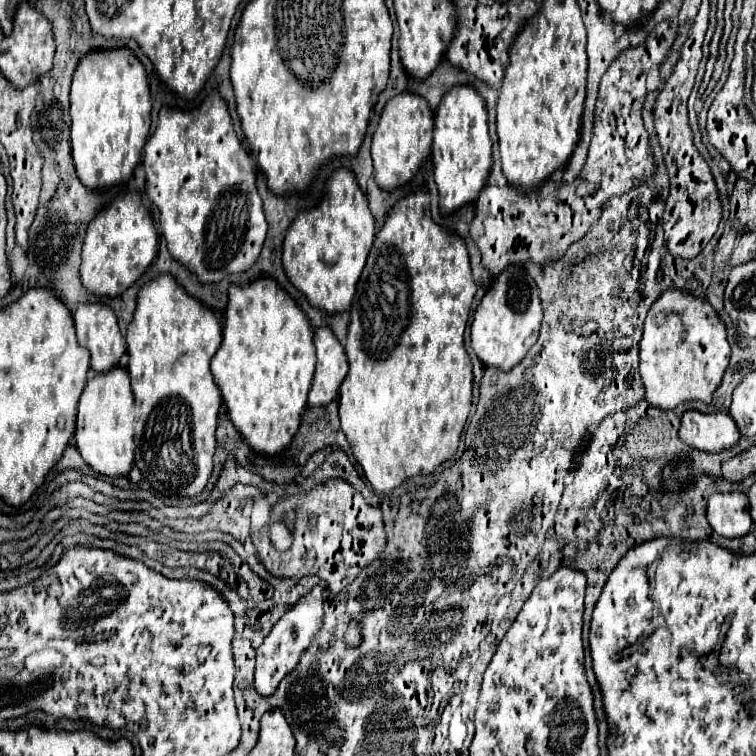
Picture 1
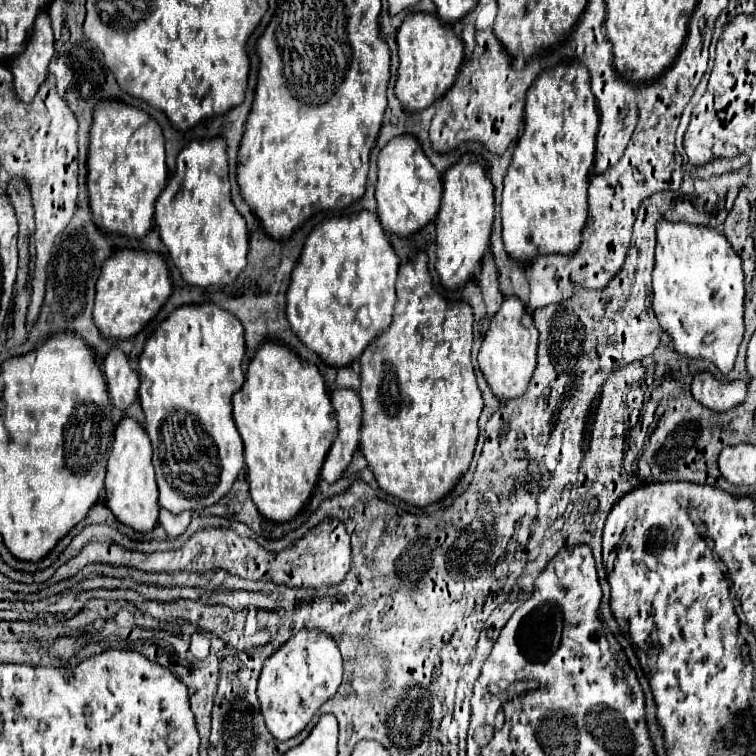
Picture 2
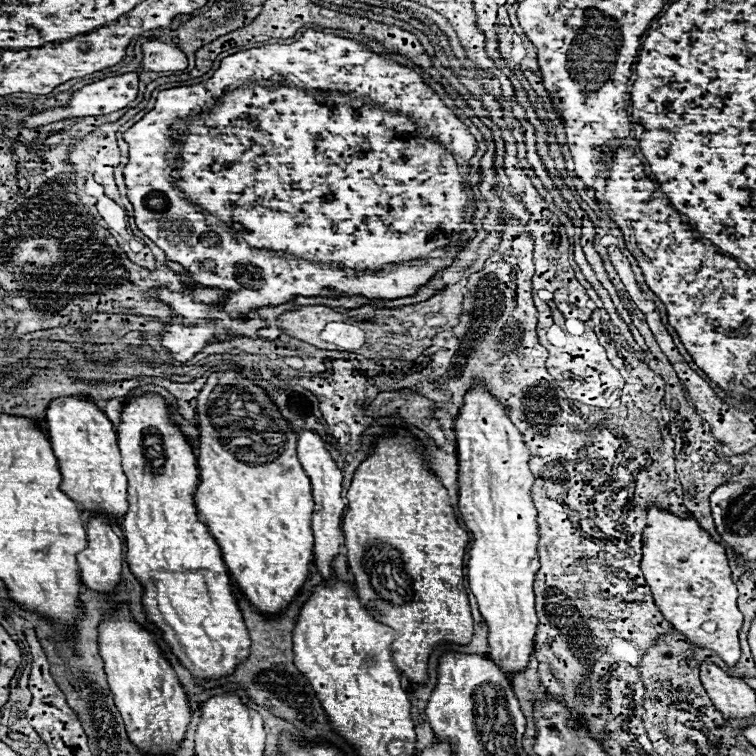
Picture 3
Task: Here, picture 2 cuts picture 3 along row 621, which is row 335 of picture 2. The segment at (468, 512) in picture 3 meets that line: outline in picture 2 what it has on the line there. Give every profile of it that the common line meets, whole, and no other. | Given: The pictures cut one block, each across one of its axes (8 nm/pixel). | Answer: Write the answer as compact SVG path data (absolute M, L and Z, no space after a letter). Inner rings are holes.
M504 298L500 310L490 320L490 328L482 340L480 352L478 352L478 364L480 370L490 386L490 390L500 400L510 400L528 388L528 382L532 378L534 366L536 366L536 344L538 344L538 330L534 328L532 316L526 312L524 304L516 298Z

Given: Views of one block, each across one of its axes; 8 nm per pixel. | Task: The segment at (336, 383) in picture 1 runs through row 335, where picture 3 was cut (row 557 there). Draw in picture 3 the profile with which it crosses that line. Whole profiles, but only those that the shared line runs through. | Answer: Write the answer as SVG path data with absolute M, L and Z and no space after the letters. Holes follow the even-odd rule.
M300 430L298 432L298 458L300 464L304 468L304 472L308 474L310 482L312 482L312 494L314 494L314 512L312 512L312 530L314 530L314 562L318 572L328 578L328 572L332 572L332 560L334 556L340 554L342 550L342 528L340 528L340 520L344 514L344 502L342 502L342 470L336 466L336 462L332 460L330 452L326 450L324 440L320 438L320 434L312 432L312 430Z

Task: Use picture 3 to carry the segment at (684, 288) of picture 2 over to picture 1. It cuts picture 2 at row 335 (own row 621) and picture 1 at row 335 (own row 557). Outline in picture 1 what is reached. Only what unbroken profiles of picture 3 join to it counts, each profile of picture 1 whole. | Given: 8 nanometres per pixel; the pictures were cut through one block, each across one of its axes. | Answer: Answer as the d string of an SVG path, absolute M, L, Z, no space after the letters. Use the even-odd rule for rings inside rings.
M670 288L650 306L640 340L640 378L652 408L674 410L682 402L710 404L728 360L726 328L706 300Z

